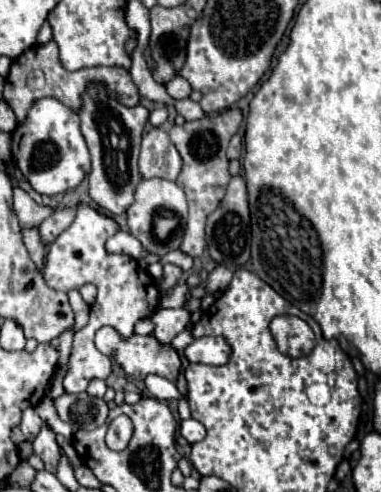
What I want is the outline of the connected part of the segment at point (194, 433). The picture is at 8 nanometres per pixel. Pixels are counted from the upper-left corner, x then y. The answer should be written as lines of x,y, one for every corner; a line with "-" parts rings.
193,418
183,420
181,426
179,426
179,432
181,432
181,436
183,436
189,444
195,444
195,442
199,442
199,440
205,438
205,428
203,428
203,424
197,422
197,420
193,420

